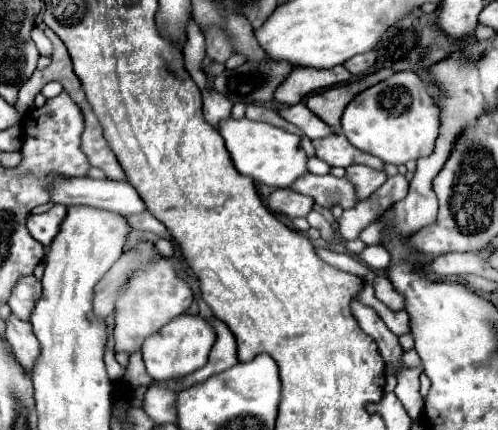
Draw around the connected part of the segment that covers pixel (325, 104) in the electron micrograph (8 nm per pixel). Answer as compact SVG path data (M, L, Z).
M380 69L372 75L366 75L362 77L360 81L350 81L346 87L344 85L336 85L336 87L330 87L330 89L324 89L320 93L312 93L308 99L306 99L306 105L308 109L318 115L326 125L330 125L330 129L334 133L342 133L342 127L340 127L340 117L346 109L346 105L358 95L362 93L364 89L384 81L386 77L390 77L394 71L392 69Z

